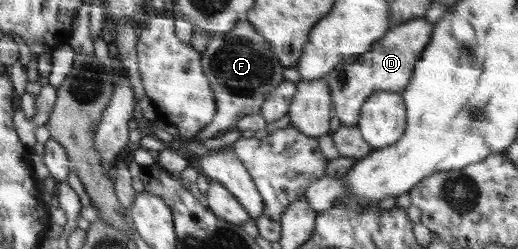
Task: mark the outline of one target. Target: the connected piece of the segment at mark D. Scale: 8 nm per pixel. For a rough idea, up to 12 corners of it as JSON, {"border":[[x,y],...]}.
{"border":[[425,17],[392,27],[367,54],[323,78],[332,115],[356,126],[361,105],[403,93],[429,43]]}

